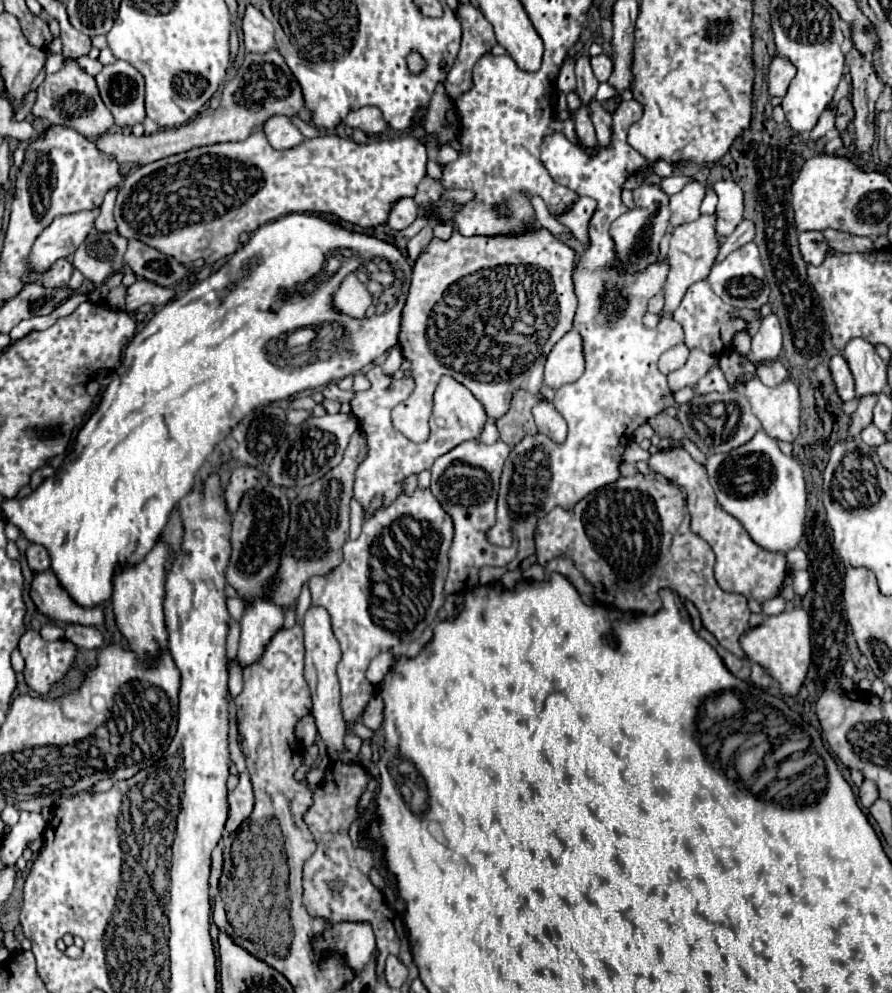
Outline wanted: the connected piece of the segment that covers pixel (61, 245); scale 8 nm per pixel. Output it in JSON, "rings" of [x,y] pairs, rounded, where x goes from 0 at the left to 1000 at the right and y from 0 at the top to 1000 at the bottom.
{"rings":[[[111,209],[64,218],[59,226],[50,230],[37,246],[37,252],[33,258],[37,272],[48,274],[62,262],[75,260],[77,256],[82,256],[89,250],[89,246],[93,246],[98,236],[104,232],[109,218],[111,218]]]}

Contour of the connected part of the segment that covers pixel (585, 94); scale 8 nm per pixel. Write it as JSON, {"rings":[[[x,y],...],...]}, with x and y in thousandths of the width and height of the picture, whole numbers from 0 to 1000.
{"rings":[[[658,56],[647,58],[645,75],[647,75],[647,91],[645,93],[651,99],[654,107],[658,107],[667,99],[667,93],[669,93],[669,87],[672,87],[672,83],[665,77],[665,70],[663,70],[663,64],[660,64]]]}

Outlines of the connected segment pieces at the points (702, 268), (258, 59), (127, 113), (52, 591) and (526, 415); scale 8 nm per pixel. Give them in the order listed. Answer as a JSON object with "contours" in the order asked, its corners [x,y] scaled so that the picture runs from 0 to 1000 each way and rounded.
{"contours":[[[[786,218],[779,224],[772,226],[763,226],[757,228],[752,234],[752,244],[750,244],[750,254],[746,258],[748,266],[750,266],[750,276],[743,288],[743,298],[746,298],[746,306],[743,306],[743,318],[752,318],[761,304],[766,302],[770,290],[784,282],[790,282],[795,278],[795,272],[799,270],[802,258],[806,254],[806,242],[802,236],[802,218]]],[[[304,50],[299,54],[275,54],[275,60],[270,68],[266,70],[266,77],[250,89],[250,101],[243,111],[228,111],[216,121],[201,129],[178,131],[174,135],[163,135],[158,139],[149,137],[142,131],[133,133],[118,133],[107,141],[107,147],[113,153],[120,153],[122,157],[129,157],[133,161],[133,175],[140,179],[145,173],[160,165],[169,165],[174,161],[210,153],[214,149],[223,147],[237,147],[243,143],[266,143],[281,137],[286,131],[290,131],[304,117],[320,115],[320,117],[333,117],[340,123],[349,123],[349,113],[342,109],[340,93],[331,77],[326,75],[324,66],[320,64],[317,56],[311,50]]],[[[131,60],[124,66],[115,66],[107,81],[115,105],[129,119],[129,127],[149,129],[163,121],[160,77],[145,62]]],[[[53,574],[44,576],[37,582],[35,602],[41,608],[44,616],[57,624],[66,624],[73,628],[93,628],[93,630],[113,630],[118,626],[115,610],[93,612],[89,610],[66,588],[64,580]]],[[[582,393],[582,395],[577,395],[577,399],[573,403],[571,415],[557,425],[562,443],[566,447],[571,447],[573,451],[580,449],[589,439],[602,437],[602,429],[598,425],[598,417],[595,417],[595,411],[602,405],[604,405],[604,399],[593,397],[591,393]]]]}

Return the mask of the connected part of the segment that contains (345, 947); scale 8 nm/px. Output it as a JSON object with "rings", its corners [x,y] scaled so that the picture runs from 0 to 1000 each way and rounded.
{"rings":[[[382,928],[367,935],[353,949],[355,959],[382,959],[389,971],[405,979],[420,959],[420,941],[411,928]]]}

